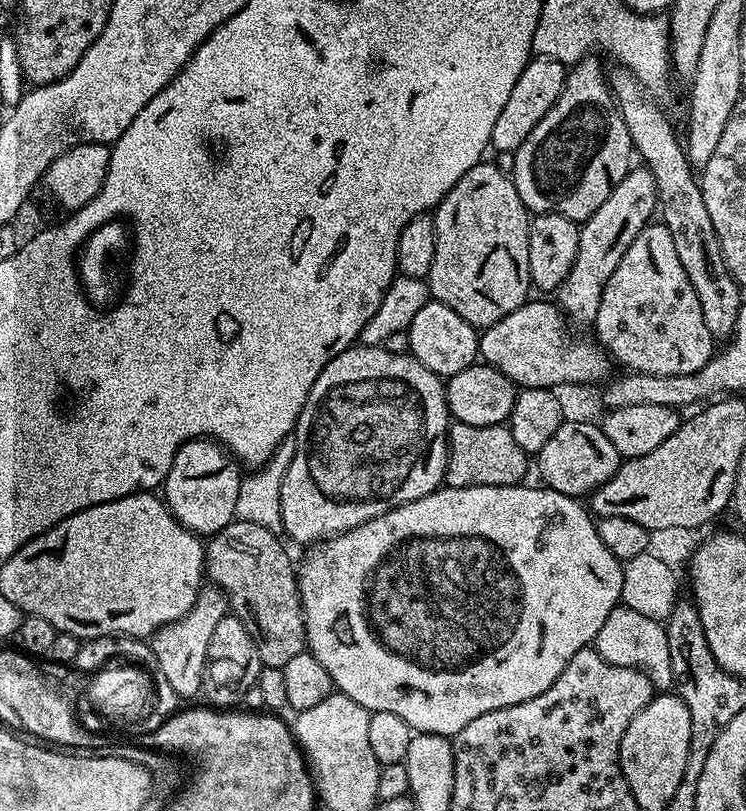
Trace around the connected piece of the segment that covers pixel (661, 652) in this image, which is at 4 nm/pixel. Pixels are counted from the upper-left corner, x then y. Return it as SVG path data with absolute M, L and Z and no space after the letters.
M617 606L610 610L606 622L602 622L602 630L598 630L594 647L598 655L614 666L637 668L645 672L653 689L668 690L673 687L668 629L661 621L646 618L646 614L638 614L638 610Z

